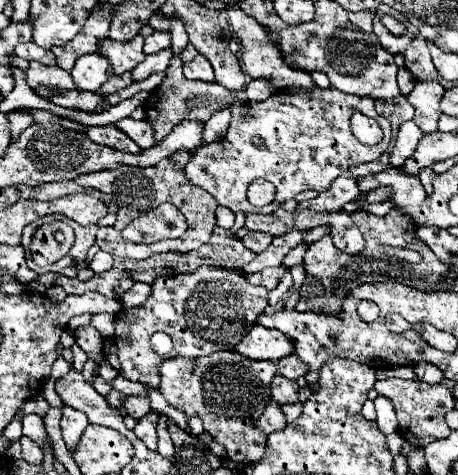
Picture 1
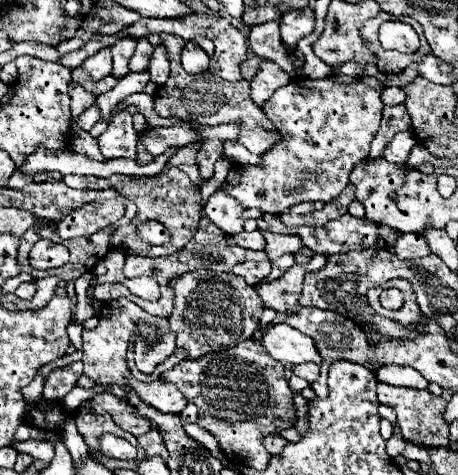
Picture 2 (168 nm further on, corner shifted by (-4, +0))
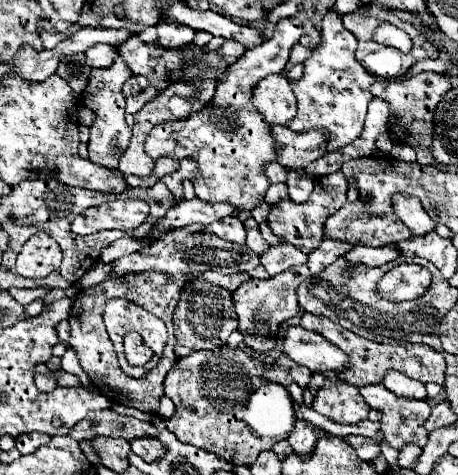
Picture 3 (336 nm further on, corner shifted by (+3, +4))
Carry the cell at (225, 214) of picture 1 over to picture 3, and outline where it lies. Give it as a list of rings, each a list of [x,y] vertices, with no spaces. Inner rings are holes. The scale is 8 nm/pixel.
[[[290,16],[280,20],[270,40],[246,50],[246,54],[238,58],[232,68],[228,68],[224,80],[218,82],[212,102],[204,110],[184,120],[154,126],[144,144],[146,154],[154,160],[160,156],[170,156],[176,160],[184,160],[188,156],[194,158],[200,166],[200,178],[194,180],[194,188],[196,196],[204,202],[232,204],[236,210],[234,214],[260,206],[264,202],[264,192],[270,186],[268,178],[262,174],[262,164],[274,160],[278,144],[268,132],[268,122],[262,120],[262,116],[250,104],[250,92],[264,76],[284,70],[290,48],[302,34],[304,28],[300,18]]]

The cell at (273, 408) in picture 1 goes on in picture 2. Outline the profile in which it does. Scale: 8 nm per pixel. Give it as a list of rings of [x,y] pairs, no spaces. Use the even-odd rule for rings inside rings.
[[[267,436],[265,438],[265,448],[267,448],[267,452],[271,454],[271,456],[279,456],[281,454],[281,450],[285,448],[285,440],[281,438],[281,436]]]

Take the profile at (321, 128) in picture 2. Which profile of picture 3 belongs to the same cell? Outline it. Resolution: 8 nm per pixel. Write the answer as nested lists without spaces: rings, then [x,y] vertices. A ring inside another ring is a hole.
[[[328,10],[322,20],[322,42],[314,48],[312,56],[304,62],[304,74],[298,80],[290,80],[290,88],[298,100],[298,112],[290,120],[288,128],[294,132],[306,132],[312,128],[324,128],[328,132],[328,152],[342,150],[360,138],[366,118],[366,106],[372,98],[370,86],[376,78],[360,66],[354,56],[356,38],[342,24],[342,18]]]

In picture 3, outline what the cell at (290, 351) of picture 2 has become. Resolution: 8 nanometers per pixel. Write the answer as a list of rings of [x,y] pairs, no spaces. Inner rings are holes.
[[[290,326],[286,330],[284,354],[296,364],[310,368],[312,372],[326,372],[326,370],[340,372],[348,368],[348,358],[338,346],[334,346],[320,334],[304,330],[300,326]]]

